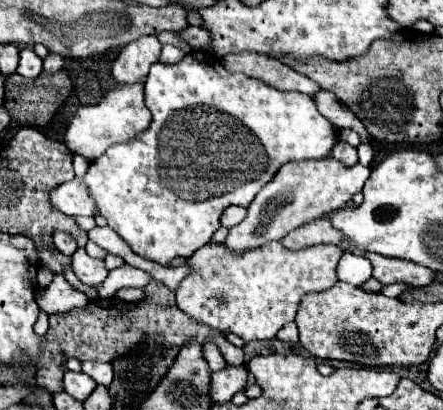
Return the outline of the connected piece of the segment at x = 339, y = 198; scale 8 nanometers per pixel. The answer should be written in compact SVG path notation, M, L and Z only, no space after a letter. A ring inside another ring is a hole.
M324 157L318 161L286 163L248 205L248 215L244 217L244 221L228 231L224 247L234 253L246 253L274 239L282 239L292 229L306 225L314 219L326 217L348 205L352 197L362 191L368 177L368 167L362 167L360 163L354 167L344 167L340 161L334 161L332 157Z

